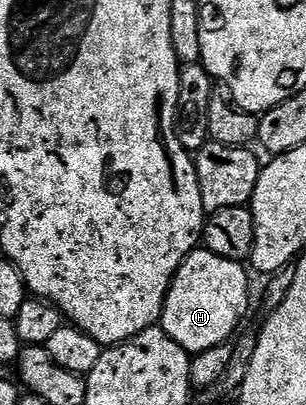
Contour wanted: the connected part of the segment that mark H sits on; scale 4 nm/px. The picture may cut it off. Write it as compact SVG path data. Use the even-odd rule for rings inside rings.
M198 247L193 250L191 255L187 255L187 259L183 259L183 263L179 267L179 271L173 276L173 281L169 285L169 293L165 297L165 306L161 312L161 319L159 327L171 339L175 339L175 343L179 343L179 347L183 347L185 352L190 355L196 355L207 351L209 348L219 347L221 344L230 340L233 332L241 325L241 320L245 317L245 312L249 309L249 277L245 274L246 266L239 261L232 261L231 259L221 258L212 248Z

